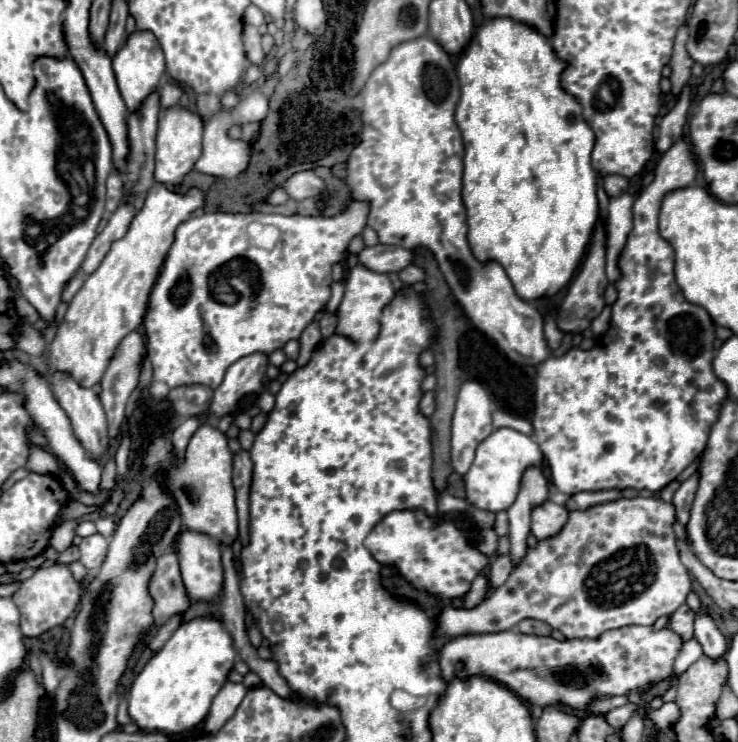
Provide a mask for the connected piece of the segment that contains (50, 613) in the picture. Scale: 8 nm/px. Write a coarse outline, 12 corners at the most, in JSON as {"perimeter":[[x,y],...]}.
{"perimeter":[[67,564],[39,568],[13,602],[27,638],[61,626],[77,608]]}

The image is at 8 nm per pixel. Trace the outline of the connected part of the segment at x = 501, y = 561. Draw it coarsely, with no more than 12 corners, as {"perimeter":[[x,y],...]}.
{"perimeter":[[509,556],[493,558],[489,586],[499,588],[511,572]]}

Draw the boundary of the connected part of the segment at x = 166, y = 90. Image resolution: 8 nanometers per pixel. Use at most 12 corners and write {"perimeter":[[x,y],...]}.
{"perimeter":[[167,82],[159,88],[163,110],[175,106],[181,98],[181,86]]}

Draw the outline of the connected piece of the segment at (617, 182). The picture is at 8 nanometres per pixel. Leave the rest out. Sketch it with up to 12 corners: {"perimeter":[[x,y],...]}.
{"perimeter":[[605,176],[603,188],[609,198],[627,190],[627,178]]}

